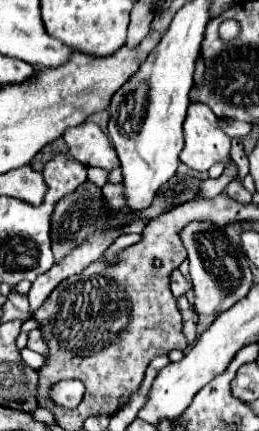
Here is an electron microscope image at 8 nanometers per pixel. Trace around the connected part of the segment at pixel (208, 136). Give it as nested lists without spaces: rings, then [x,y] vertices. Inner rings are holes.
[[[192,102],[184,120],[184,150],[180,160],[194,170],[208,170],[216,162],[224,162],[230,156],[230,138],[220,130],[218,118],[206,104]]]

